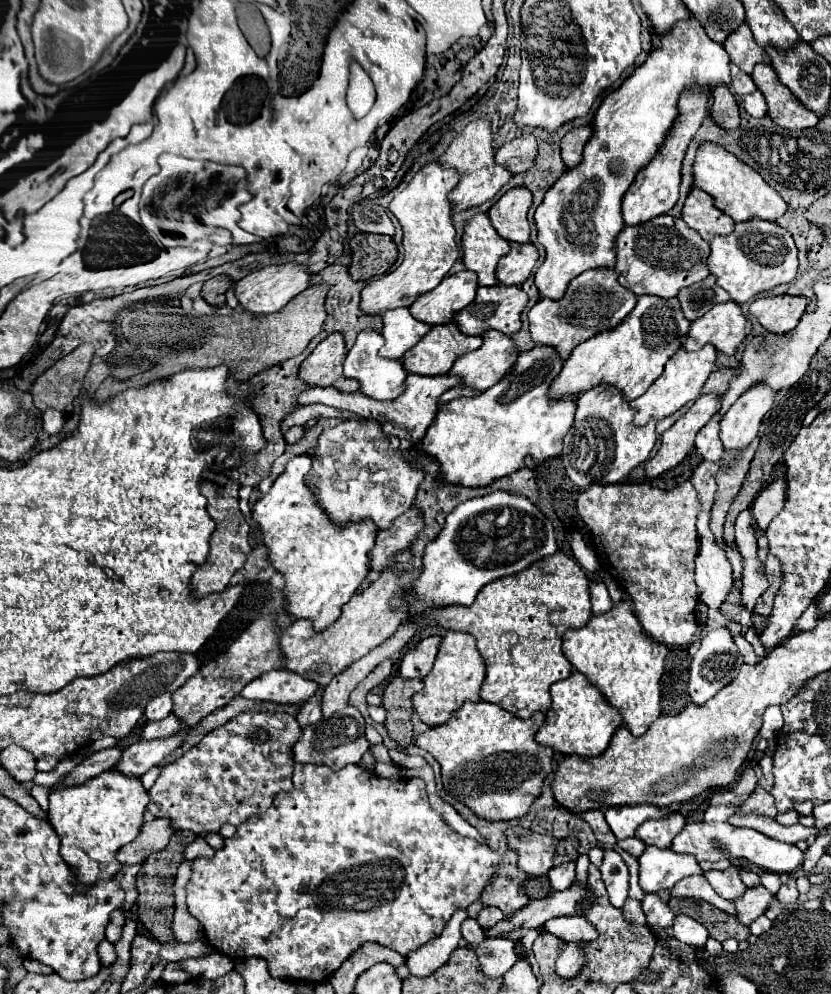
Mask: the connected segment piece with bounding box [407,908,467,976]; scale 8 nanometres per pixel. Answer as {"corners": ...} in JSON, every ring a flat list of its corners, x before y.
{"corners":[[461,908,453,914,453,918,447,922,441,936,433,938,429,944,423,944,419,950,409,952,407,966,413,976,429,976,439,966,443,966,449,960,449,954,459,946,461,932,459,926,467,918,467,908]]}

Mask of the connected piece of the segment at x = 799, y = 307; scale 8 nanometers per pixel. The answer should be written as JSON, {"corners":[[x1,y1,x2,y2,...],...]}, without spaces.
{"corners":[[761,296,749,306,749,312,761,322,765,330,785,334,799,324,809,302,811,300,805,296]]}

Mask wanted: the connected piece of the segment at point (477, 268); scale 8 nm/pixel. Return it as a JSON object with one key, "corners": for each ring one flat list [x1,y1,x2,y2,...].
{"corners":[[479,212,467,220,461,248,465,268,477,272,479,286,495,286,495,268,497,262,509,252,509,242,497,234,485,212]]}

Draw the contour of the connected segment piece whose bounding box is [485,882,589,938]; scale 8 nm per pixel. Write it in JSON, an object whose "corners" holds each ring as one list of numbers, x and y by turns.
{"corners":[[577,882,565,890,565,892,551,892,545,898,533,900,527,904,527,908,521,908,521,912,515,912,513,916,503,918,495,926,485,930,485,936,489,938,499,938,509,934,513,928,543,928,543,924,549,918,555,916,573,916,577,914,575,904,585,900,587,902,587,886,579,886]]}

